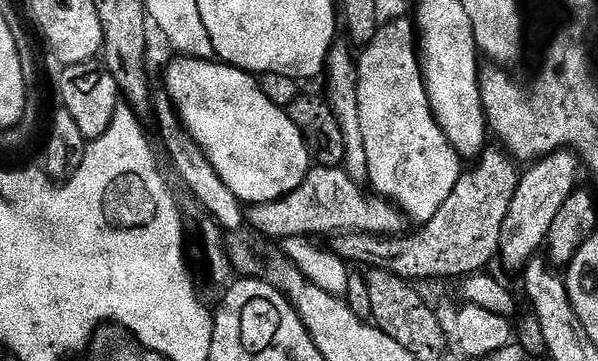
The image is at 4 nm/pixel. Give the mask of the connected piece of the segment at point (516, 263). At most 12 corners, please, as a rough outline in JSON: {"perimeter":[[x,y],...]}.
{"perimeter":[[545,154],[521,174],[499,258],[525,266],[579,184],[580,157]]}

